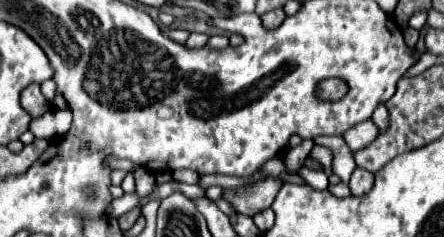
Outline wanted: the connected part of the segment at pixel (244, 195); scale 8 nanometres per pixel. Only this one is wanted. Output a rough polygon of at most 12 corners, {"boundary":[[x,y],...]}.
{"boundary":[[266,178],[244,190],[223,189],[222,199],[252,216],[272,204],[282,180]]}

